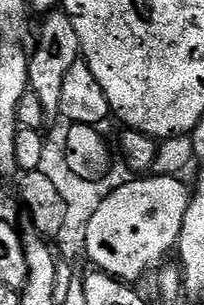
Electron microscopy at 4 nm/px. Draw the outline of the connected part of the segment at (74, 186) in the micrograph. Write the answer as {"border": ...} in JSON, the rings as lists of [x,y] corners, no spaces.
{"border":[[[61,118],[55,120],[54,130],[46,136],[44,158],[40,158],[38,171],[44,174],[44,178],[50,179],[56,185],[60,198],[64,198],[64,226],[60,233],[60,241],[62,240],[64,247],[81,253],[86,243],[86,227],[88,222],[92,222],[92,214],[96,214],[100,202],[104,202],[104,198],[108,194],[112,194],[115,187],[124,186],[132,179],[132,173],[125,166],[115,167],[112,172],[114,181],[110,181],[110,178],[89,180],[88,178],[80,178],[80,174],[72,174],[72,166],[68,166],[68,158],[66,157],[66,143],[68,142],[68,130],[71,123]]]}

